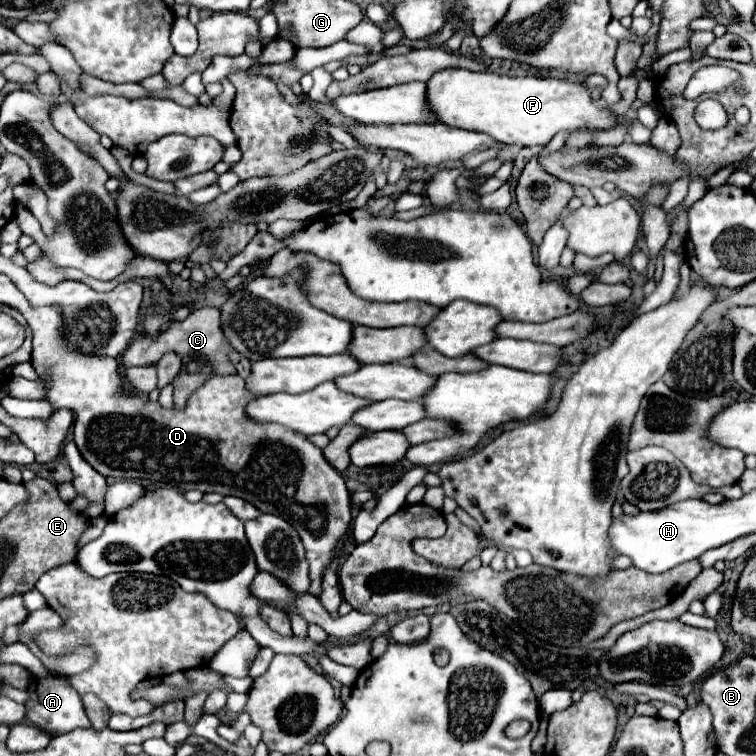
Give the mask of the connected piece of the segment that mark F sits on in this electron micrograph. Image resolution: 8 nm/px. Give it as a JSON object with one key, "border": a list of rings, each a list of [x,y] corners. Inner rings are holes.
{"border":[[[452,68],[438,72],[428,80],[428,102],[440,122],[484,132],[496,138],[502,144],[516,144],[516,146],[546,146],[554,134],[558,132],[576,132],[576,130],[608,130],[614,128],[618,118],[606,110],[604,102],[592,100],[590,96],[592,88],[588,88],[584,82],[574,80],[558,80],[558,78],[536,78],[536,76],[502,76],[494,72],[468,72],[462,68]]]}

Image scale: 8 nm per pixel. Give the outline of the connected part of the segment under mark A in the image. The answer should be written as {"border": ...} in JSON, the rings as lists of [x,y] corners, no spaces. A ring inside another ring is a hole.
{"border":[[[56,676],[56,680],[36,680],[36,684],[30,688],[30,698],[26,702],[26,708],[28,708],[28,720],[46,732],[64,734],[76,728],[90,728],[90,720],[82,706],[82,698],[70,686],[66,676]]]}

